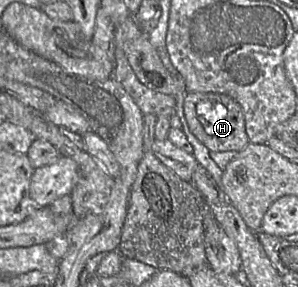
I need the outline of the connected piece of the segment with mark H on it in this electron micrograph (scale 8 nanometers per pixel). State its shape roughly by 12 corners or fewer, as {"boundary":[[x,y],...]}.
{"boundary":[[187,93],[190,131],[211,152],[249,143],[240,104],[220,93]]}

